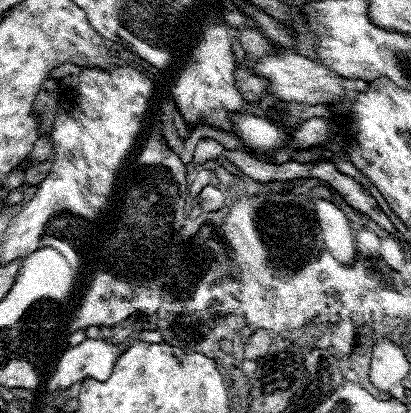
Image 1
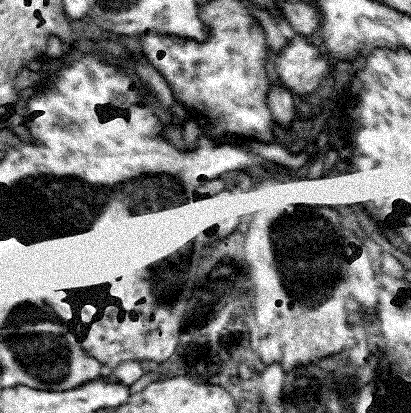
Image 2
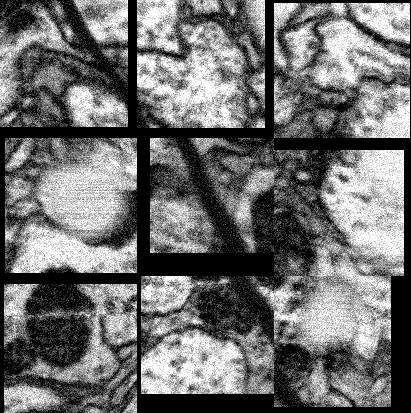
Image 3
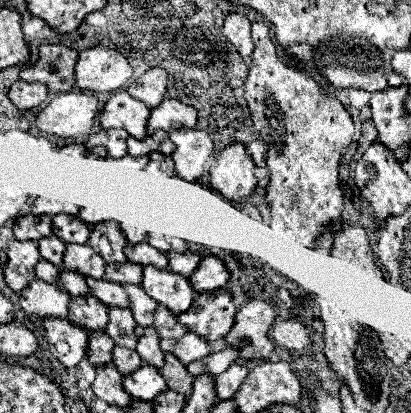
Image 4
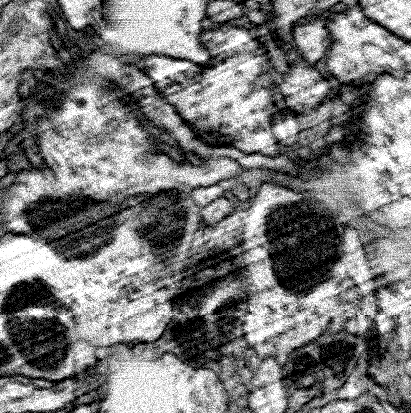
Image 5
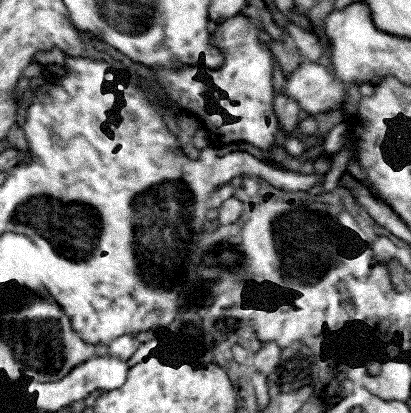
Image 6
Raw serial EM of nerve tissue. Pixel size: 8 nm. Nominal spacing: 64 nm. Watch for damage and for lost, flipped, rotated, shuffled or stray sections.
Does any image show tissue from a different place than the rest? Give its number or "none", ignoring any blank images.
4

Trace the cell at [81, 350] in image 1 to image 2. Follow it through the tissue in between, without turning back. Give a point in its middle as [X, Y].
[50, 408]

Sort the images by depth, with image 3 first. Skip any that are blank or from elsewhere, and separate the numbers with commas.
3, 5, 2, 6, 1

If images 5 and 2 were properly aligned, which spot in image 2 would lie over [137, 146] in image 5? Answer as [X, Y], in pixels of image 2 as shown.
[133, 131]

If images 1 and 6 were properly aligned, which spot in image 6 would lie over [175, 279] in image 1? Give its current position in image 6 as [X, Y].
[193, 286]

